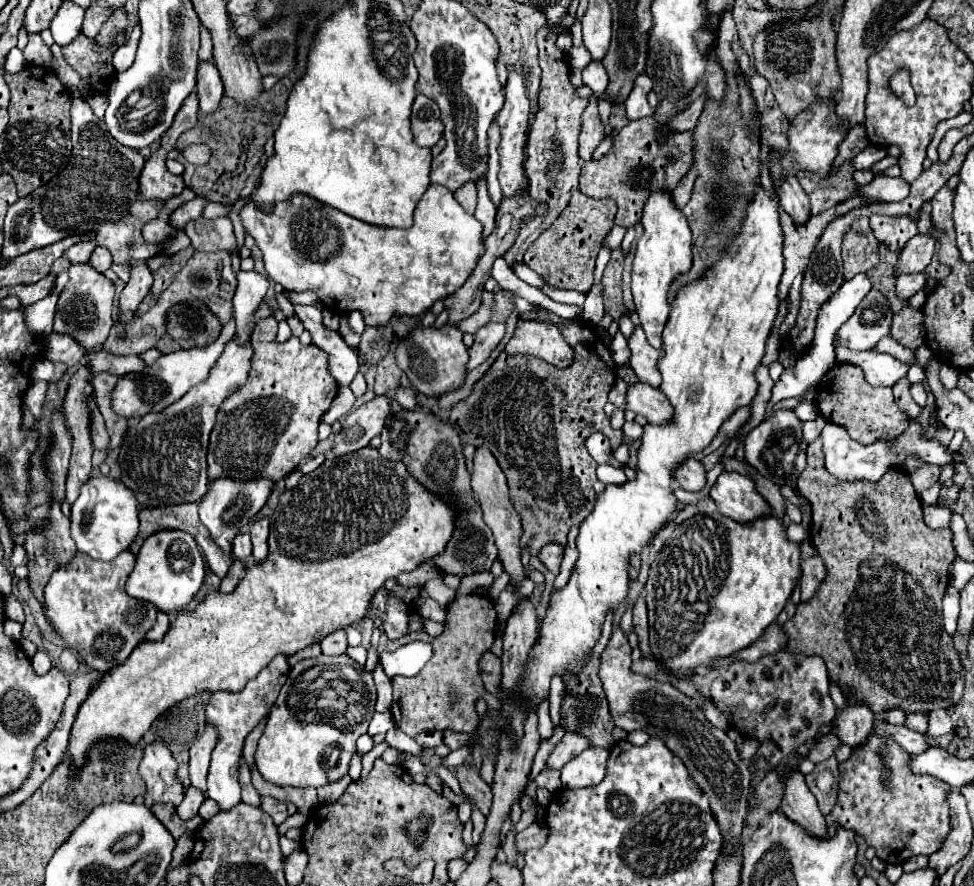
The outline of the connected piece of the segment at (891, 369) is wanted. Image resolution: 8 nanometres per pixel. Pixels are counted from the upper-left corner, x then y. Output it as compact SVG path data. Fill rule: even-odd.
M838 348L836 352L838 362L850 362L864 370L866 380L872 386L894 386L900 378L906 376L908 364L892 358L890 354L878 354L878 352L852 352L848 348Z

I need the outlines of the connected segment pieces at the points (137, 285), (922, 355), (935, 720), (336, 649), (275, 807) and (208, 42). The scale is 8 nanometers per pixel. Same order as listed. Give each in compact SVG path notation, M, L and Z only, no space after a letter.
M132 262L132 276L120 294L116 324L124 324L122 322L124 314L128 314L128 312L136 314L138 306L142 304L142 300L150 292L150 288L152 288L152 274L146 268L146 264L144 262Z
M926 343L922 344L915 351L915 365L924 368L932 355L933 352L928 348L928 345Z
M932 710L932 712L928 712L928 730L926 730L928 736L938 738L938 736L950 732L952 726L954 724L952 724L952 720L950 720L946 710Z
M336 630L328 636L322 638L320 642L322 646L322 652L326 656L338 656L338 654L346 654L346 648L348 648L348 640L346 640L346 632L344 630Z
M262 798L262 810L272 816L276 826L288 818L286 802L280 802L280 800L274 800L274 798Z
M202 28L200 36L202 36L202 46L200 46L200 52L198 52L200 60L202 62L214 62L212 60L212 36L208 36L208 28Z

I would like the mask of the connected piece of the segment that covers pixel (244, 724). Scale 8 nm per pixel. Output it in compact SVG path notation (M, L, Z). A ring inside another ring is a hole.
M276 656L254 680L246 684L246 688L238 694L230 692L214 692L210 702L206 704L206 722L218 730L216 746L212 750L212 762L208 770L208 798L216 800L220 804L220 810L228 810L240 802L240 780L238 780L238 770L240 770L240 756L244 748L246 736L268 716L276 696L280 694L280 688L284 680L288 678L288 658L286 656Z

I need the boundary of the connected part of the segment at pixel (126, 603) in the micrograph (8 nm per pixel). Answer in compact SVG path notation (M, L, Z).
M130 550L120 552L120 556L116 556L116 560L110 560L110 562L92 560L90 556L76 552L72 562L64 568L58 568L44 588L44 614L46 614L48 622L64 638L68 648L76 650L84 658L84 662L96 672L108 672L114 666L124 664L128 660L128 656L132 654L132 650L144 640L146 632L152 630L152 626L156 624L156 614L158 614L156 608L152 608L152 604L148 604L144 600L136 600L124 592L124 584L126 584L128 574L134 568L134 560L136 558Z

